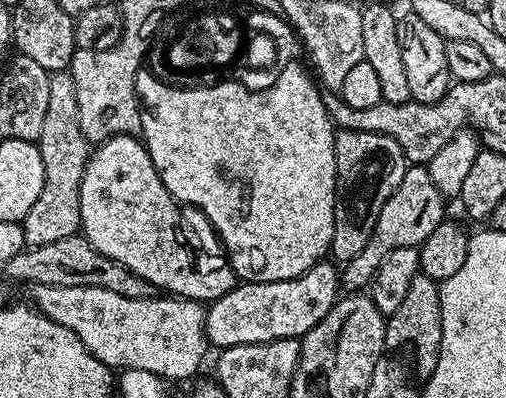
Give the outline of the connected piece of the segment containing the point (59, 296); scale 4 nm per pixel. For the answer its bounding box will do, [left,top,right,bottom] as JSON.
[37,286,208,379]

